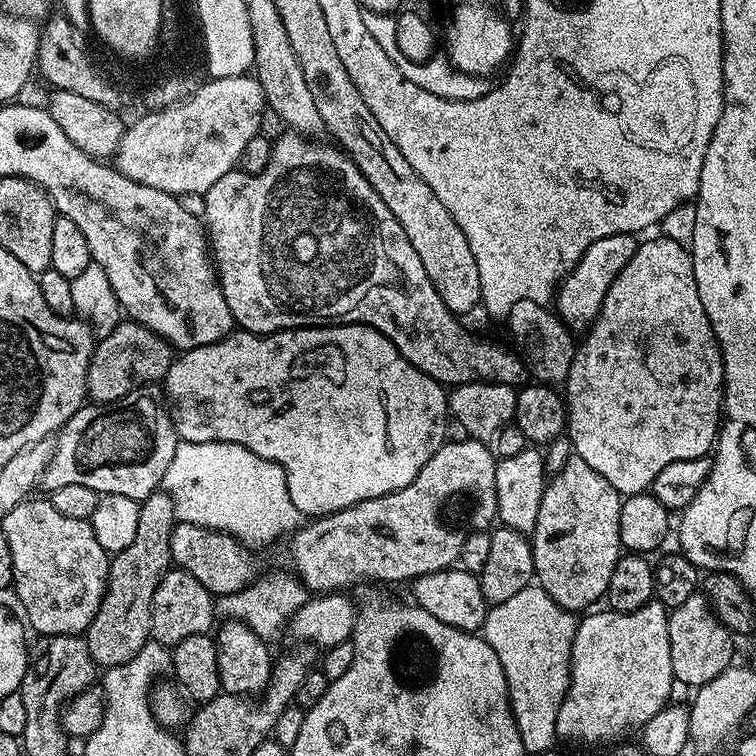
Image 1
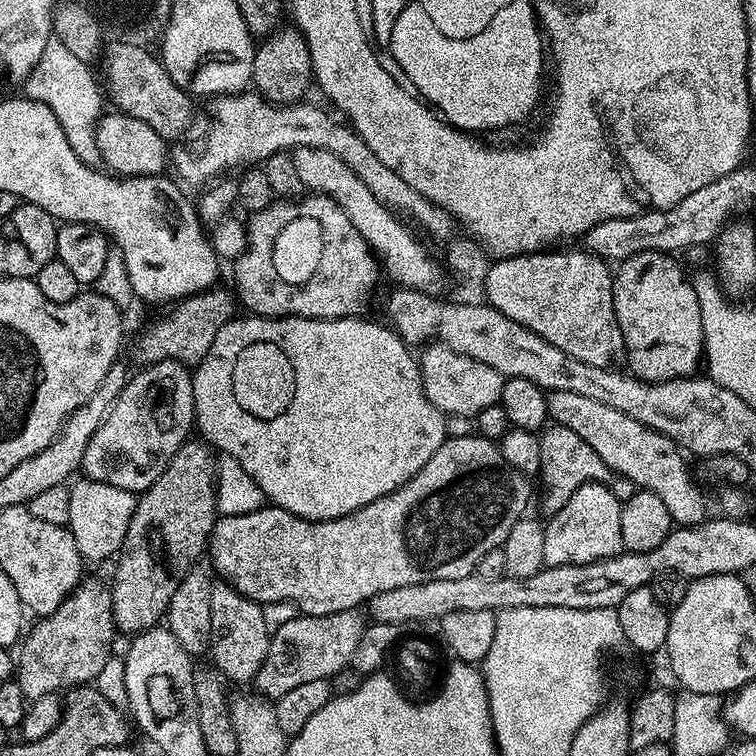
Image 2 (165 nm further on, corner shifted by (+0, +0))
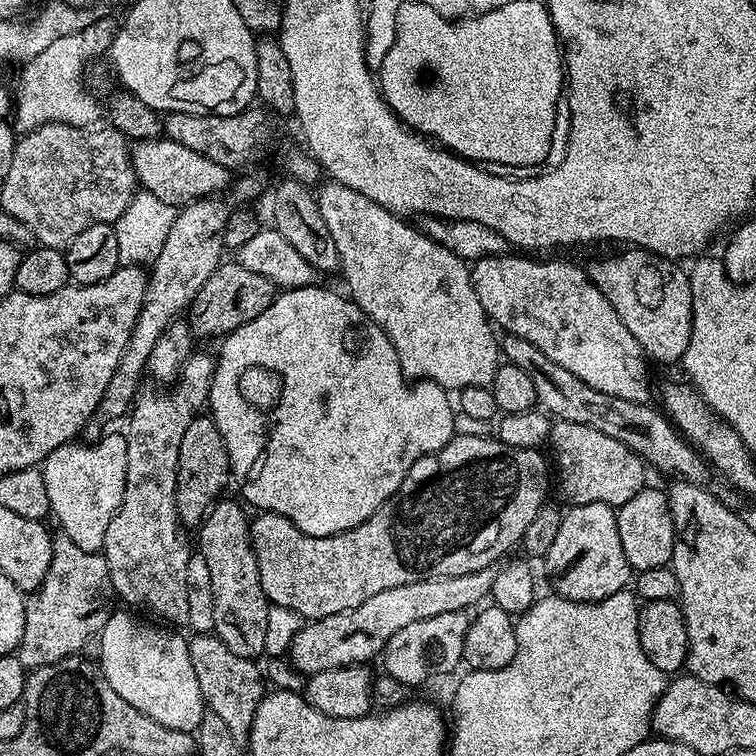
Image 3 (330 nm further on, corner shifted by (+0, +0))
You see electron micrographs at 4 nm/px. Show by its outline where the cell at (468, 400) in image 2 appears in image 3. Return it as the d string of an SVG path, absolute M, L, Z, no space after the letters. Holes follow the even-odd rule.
M329 179L327 183L319 185L319 188L321 187L320 192L318 190L315 193L315 198L318 210L321 211L322 219L326 222L326 229L330 232L330 237L332 237L334 246L337 248L338 258L340 259L338 268L340 272L344 271L344 280L348 283L347 295L375 324L380 325L380 329L388 335L394 350L398 354L398 362L402 366L405 377L412 382L415 382L415 380L417 382L433 380L436 387L445 390L459 390L470 386L489 387L494 374L500 369L502 363L502 344L498 336L496 340L495 334L497 335L497 333L494 331L492 321L488 319L486 310L482 310L482 302L478 302L478 294L474 290L474 282L472 281L469 265L462 257L456 256L450 250L446 250L446 246L434 242L431 235L424 233L423 236L418 229L411 228L408 225L411 223L407 219L397 216L395 212L386 210L382 206L378 206L378 202L366 198L366 194L358 194L358 190L352 190L350 186L340 184L339 181L334 179Z

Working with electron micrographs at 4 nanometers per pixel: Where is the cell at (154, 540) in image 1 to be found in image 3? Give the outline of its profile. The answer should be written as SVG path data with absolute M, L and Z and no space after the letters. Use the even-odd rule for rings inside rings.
M197 414L190 422L190 426L186 426L186 435L182 438L182 450L178 454L178 482L176 483L176 505L178 506L178 514L180 515L181 525L193 526L199 525L207 516L208 511L212 508L217 500L221 499L223 490L227 484L230 484L230 458L226 450L226 442L222 438L222 434L218 434L218 426L212 421L211 415Z

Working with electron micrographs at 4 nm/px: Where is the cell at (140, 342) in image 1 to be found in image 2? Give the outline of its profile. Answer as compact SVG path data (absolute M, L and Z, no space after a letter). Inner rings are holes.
M213 286L198 296L190 296L179 301L171 309L165 320L156 320L149 332L144 332L136 340L136 356L141 365L157 364L163 360L177 360L185 366L195 366L203 362L210 346L214 346L214 338L218 330L226 326L228 321L237 315L238 300L231 291L221 286Z

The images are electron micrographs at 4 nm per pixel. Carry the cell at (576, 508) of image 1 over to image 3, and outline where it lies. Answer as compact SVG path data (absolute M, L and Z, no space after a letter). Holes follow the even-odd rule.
M590 502L588 505L574 505L564 512L562 526L558 526L558 535L550 546L546 557L548 576L552 579L551 591L567 600L577 600L583 604L593 604L595 600L610 598L610 594L623 592L633 579L634 570L626 562L626 553L622 551L622 538L618 538L616 508L602 502Z

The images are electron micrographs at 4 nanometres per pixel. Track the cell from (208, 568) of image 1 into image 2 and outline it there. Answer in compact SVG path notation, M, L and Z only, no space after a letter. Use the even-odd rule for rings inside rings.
M479 434L468 437L449 436L442 446L438 446L438 450L430 458L430 462L426 462L426 466L422 466L422 470L418 470L418 474L414 474L414 478L406 481L401 488L378 498L374 502L370 502L366 506L362 506L356 512L346 514L342 518L303 520L275 506L265 506L254 510L250 514L220 516L212 531L212 537L208 539L206 556L207 559L212 559L212 564L216 567L217 572L215 572L215 575L221 581L231 584L246 598L255 600L261 606L285 600L296 607L297 613L306 616L325 616L351 608L359 609L386 590L398 590L398 586L414 586L415 584L434 582L442 578L466 578L473 575L482 562L482 558L486 558L486 554L490 554L490 550L503 545L505 538L510 534L510 530L514 530L514 522L525 519L527 512L524 511L528 508L528 499L531 501L534 496L533 485L531 488L528 484L531 484L529 477L510 467L502 458L499 447L493 441Z

